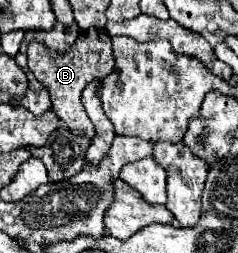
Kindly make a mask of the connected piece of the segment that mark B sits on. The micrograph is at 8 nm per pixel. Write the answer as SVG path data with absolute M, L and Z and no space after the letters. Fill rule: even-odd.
M86 29L64 53L58 53L40 41L32 41L28 45L28 67L34 73L34 77L50 91L52 111L66 125L66 129L70 129L70 133L74 135L86 135L88 139L92 139L94 127L82 107L80 95L90 81L102 79L114 69L114 51L110 35L104 29Z

